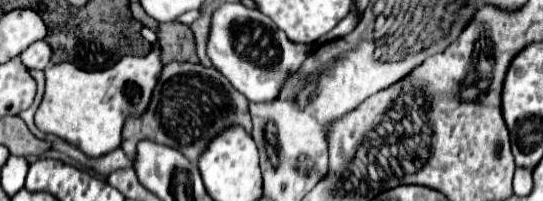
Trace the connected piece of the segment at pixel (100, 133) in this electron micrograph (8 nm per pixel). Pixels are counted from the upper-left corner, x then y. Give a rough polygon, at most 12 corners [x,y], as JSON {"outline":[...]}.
{"outline":[[154,49],[46,69],[36,127],[102,157],[150,105]]}

